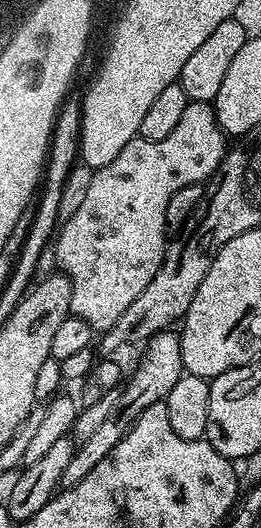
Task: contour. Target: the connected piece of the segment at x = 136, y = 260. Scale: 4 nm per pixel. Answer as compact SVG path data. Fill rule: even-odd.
M190 101L176 129L172 129L164 141L148 141L141 137L128 141L128 145L124 145L124 149L120 149L108 165L94 171L92 185L88 185L88 197L84 197L80 209L76 209L76 213L61 224L53 244L54 258L61 274L72 281L72 315L88 321L95 333L112 329L112 325L124 317L124 309L128 309L128 305L132 305L132 301L148 289L148 281L156 277L156 269L160 269L166 257L168 201L172 201L172 197L188 185L205 184L218 170L227 150L228 136L218 124L213 106Z

